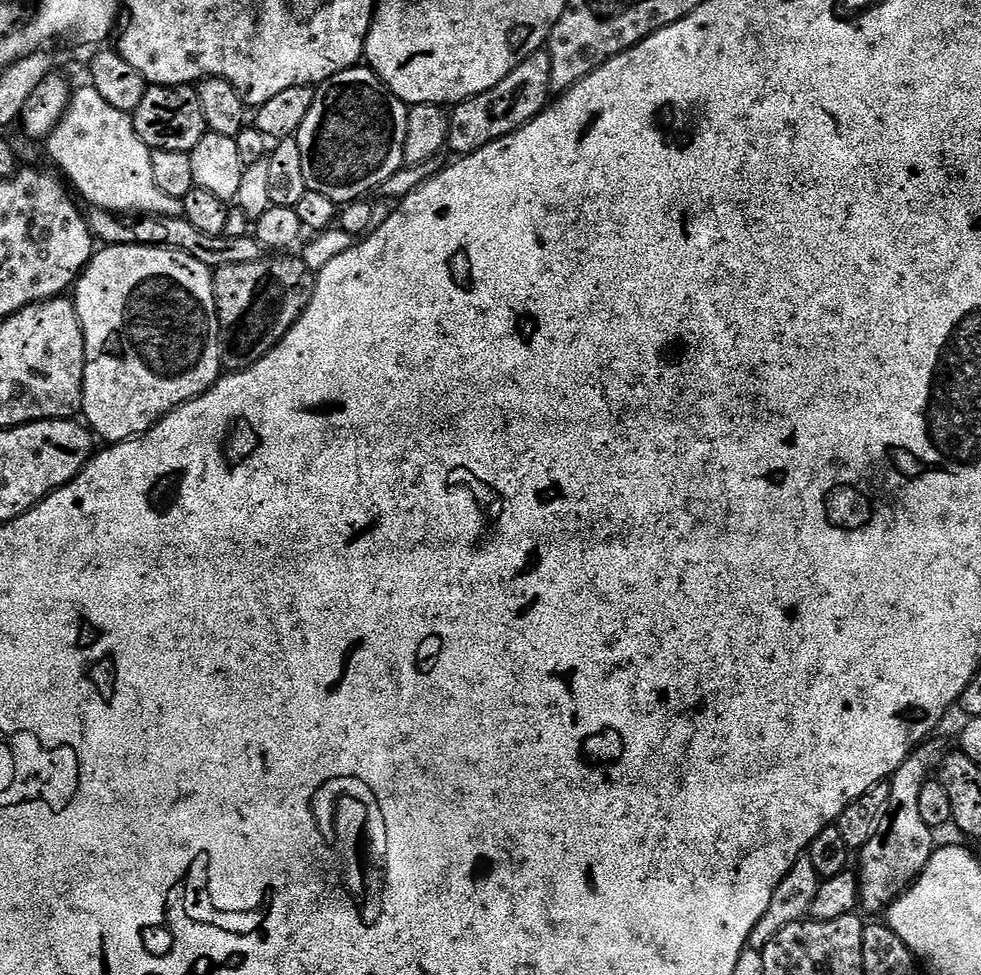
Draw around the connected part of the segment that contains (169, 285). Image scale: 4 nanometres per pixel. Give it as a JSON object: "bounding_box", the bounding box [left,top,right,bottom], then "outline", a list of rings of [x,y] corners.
{"bounding_box":[74,244,222,445],"outline":[[[113,244],[101,247],[81,272],[79,280],[74,285],[74,293],[76,292],[74,303],[86,346],[82,413],[84,412],[85,418],[83,417],[83,419],[86,421],[87,427],[99,439],[101,436],[109,445],[120,444],[123,440],[134,440],[137,436],[149,432],[169,412],[198,398],[203,392],[209,392],[216,385],[222,375],[222,369],[220,366],[220,327],[216,317],[212,274],[213,269],[202,266],[202,262],[198,262],[198,258],[190,258],[190,254],[182,254],[178,250],[147,248],[146,246],[114,246]]]}

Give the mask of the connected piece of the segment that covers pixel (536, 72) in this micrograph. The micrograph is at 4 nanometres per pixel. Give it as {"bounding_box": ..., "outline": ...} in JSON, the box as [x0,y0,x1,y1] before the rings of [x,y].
{"bounding_box":[447,50,552,157],"outline":[[[546,50],[530,54],[518,66],[514,66],[514,70],[510,70],[510,74],[506,74],[506,78],[498,82],[498,86],[464,100],[451,109],[448,117],[447,151],[456,152],[457,157],[468,156],[498,138],[514,135],[535,116],[544,112],[552,95],[550,54]]]}

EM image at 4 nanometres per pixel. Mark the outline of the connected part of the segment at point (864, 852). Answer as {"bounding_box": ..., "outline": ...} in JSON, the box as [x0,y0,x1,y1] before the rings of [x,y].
{"bounding_box":[858,743,942,913],"outline":[[[925,743],[908,756],[902,766],[898,766],[890,781],[890,802],[882,818],[882,826],[878,826],[878,834],[874,834],[874,838],[870,838],[870,842],[866,842],[866,846],[858,853],[858,904],[868,912],[887,913],[888,907],[916,883],[916,877],[922,874],[926,862],[930,862],[932,857],[934,832],[926,826],[926,822],[922,822],[918,811],[919,794],[930,778],[928,764],[935,765],[942,756],[939,746],[932,743]]]}

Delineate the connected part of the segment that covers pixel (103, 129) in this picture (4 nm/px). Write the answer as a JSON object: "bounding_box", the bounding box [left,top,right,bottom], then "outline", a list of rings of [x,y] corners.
{"bounding_box":[46,86,184,216],"outline":[[[84,86],[71,93],[68,108],[62,114],[58,126],[46,137],[48,152],[55,167],[62,173],[63,179],[78,193],[79,199],[92,208],[101,208],[107,212],[121,214],[139,214],[141,216],[183,216],[184,202],[162,194],[154,182],[154,170],[150,166],[153,149],[147,148],[142,138],[136,136],[132,117],[122,110],[114,110],[110,102],[104,101],[102,94],[90,86]]]}

